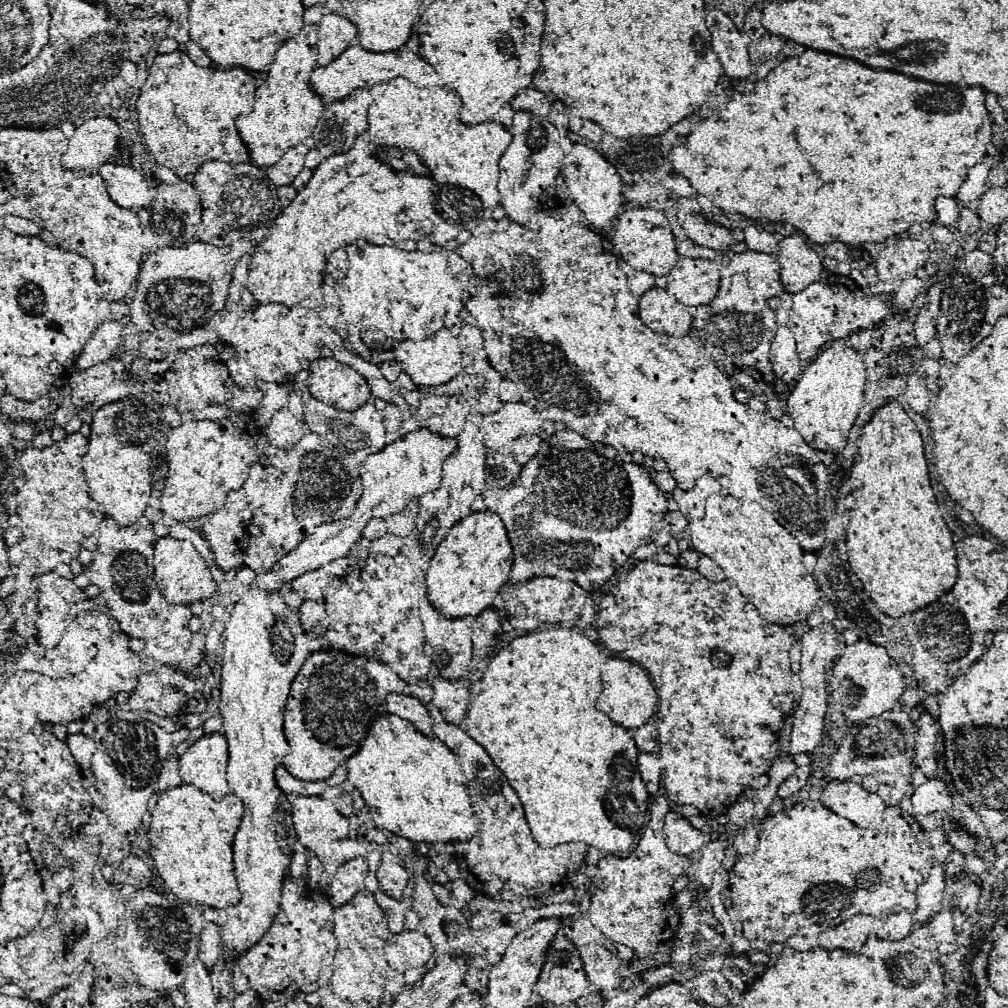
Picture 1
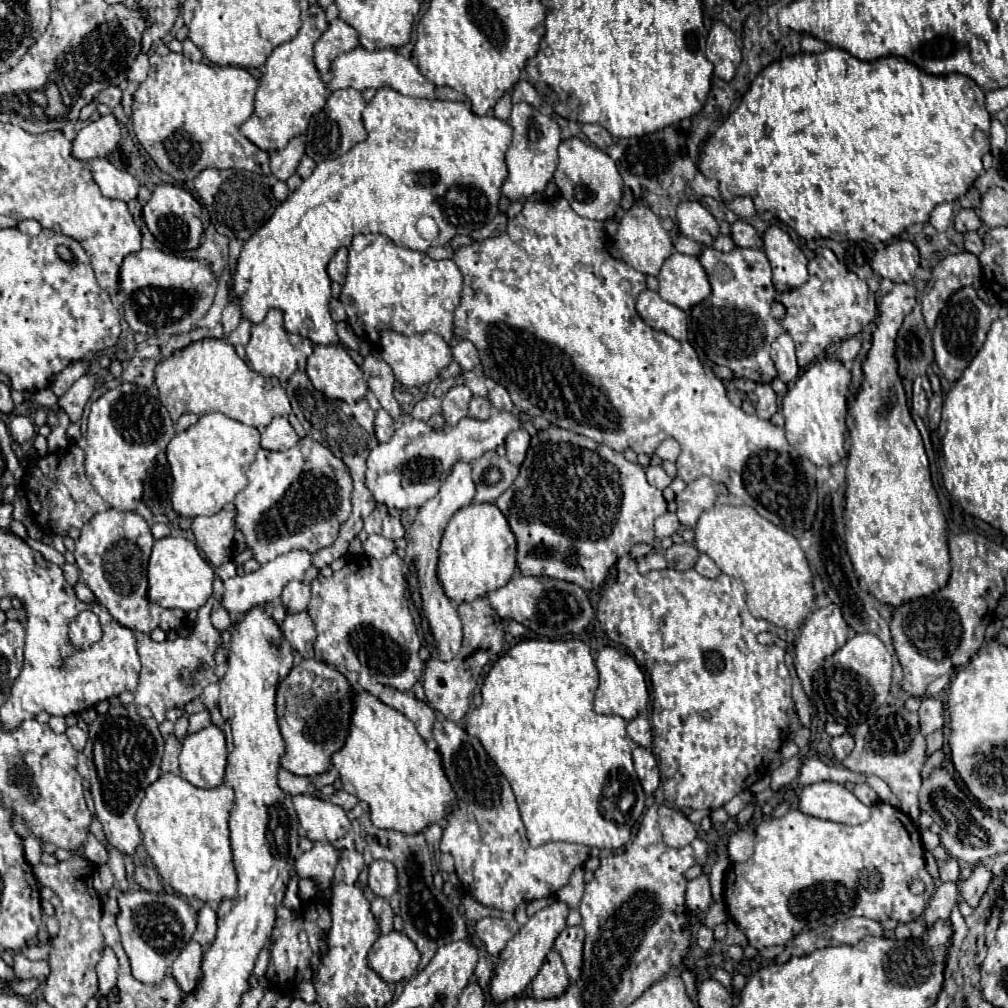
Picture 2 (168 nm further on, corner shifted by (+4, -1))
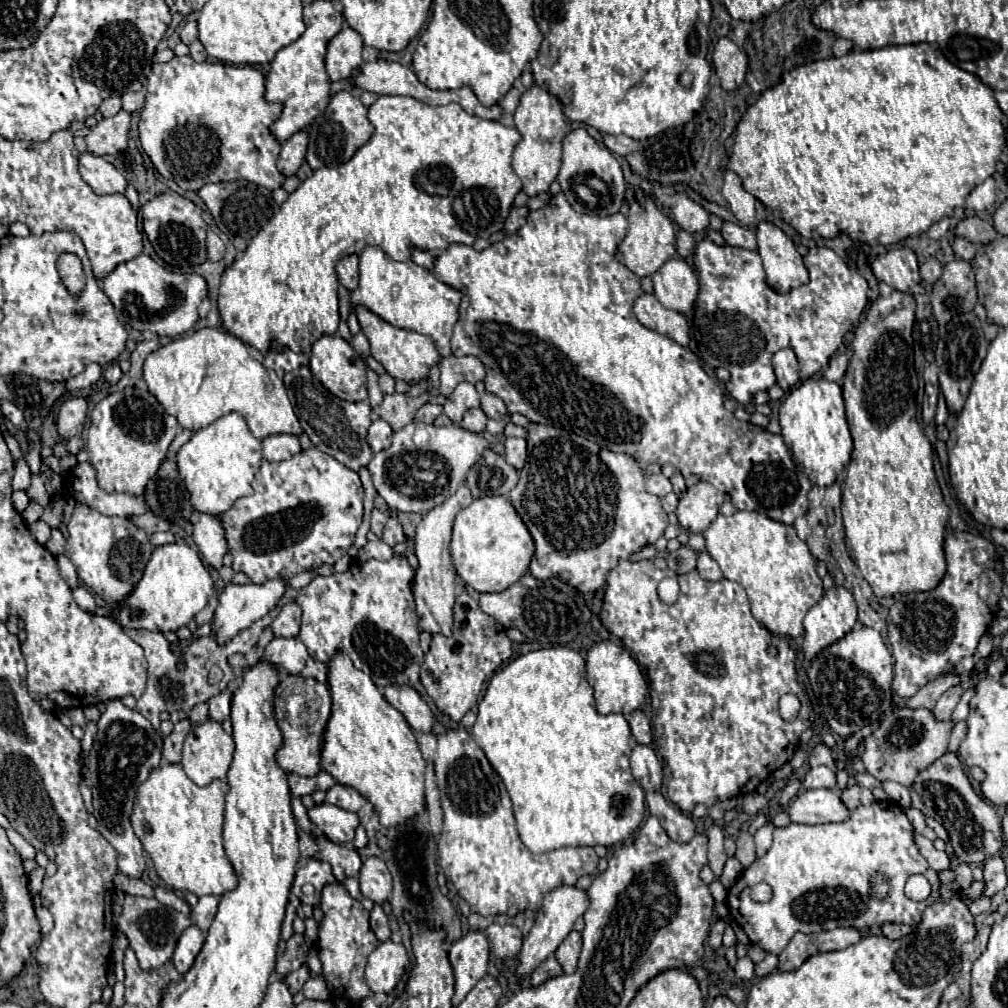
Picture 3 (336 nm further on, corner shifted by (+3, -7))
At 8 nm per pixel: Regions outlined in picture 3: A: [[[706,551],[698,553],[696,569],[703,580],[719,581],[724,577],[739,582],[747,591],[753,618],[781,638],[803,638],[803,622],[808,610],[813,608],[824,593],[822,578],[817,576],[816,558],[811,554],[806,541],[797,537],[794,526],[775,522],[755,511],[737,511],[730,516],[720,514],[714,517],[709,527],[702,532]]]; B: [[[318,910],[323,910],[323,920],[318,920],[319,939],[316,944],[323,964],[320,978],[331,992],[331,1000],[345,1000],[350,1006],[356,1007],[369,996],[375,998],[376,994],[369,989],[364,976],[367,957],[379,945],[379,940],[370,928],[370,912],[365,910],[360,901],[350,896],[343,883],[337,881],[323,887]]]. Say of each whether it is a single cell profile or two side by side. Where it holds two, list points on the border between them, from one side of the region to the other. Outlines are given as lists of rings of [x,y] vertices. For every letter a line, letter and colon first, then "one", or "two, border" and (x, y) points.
A: two, border (705, 551), (718, 565), (724, 576)
B: one

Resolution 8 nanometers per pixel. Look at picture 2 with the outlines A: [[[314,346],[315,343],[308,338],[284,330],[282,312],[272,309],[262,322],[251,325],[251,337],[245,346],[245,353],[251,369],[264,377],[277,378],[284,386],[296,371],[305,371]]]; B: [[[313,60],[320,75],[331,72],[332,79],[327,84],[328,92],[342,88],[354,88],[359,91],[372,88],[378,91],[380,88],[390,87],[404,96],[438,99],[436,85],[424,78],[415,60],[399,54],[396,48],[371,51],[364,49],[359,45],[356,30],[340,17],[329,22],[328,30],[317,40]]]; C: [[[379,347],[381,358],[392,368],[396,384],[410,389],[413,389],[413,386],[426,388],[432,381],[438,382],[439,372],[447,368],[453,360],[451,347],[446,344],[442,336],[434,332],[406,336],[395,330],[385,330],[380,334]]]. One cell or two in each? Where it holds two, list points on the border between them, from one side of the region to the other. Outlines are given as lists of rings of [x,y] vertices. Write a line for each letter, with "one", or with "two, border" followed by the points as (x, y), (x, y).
A: one
B: two, border (359, 45), (338, 55), (330, 64), (331, 71)
C: one

